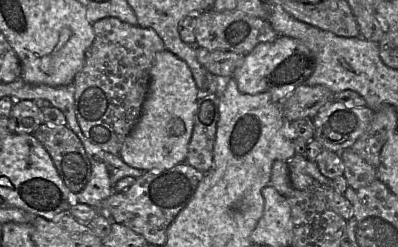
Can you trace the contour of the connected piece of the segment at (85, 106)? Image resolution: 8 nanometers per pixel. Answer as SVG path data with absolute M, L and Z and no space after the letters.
M115 17L97 20L92 25L94 41L86 53L82 69L73 80L75 113L90 142L118 155L142 113L155 57L166 48L153 29L134 26Z

